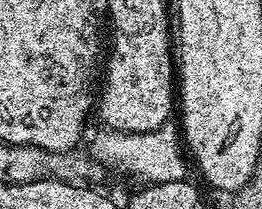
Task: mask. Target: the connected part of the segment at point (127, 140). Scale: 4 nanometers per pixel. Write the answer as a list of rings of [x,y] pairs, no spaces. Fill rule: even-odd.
[[[168,122],[152,132],[117,132],[102,130],[91,140],[91,152],[96,165],[104,164],[123,176],[136,176],[139,182],[159,184],[187,180],[187,164],[183,161],[185,148],[181,143],[181,132],[174,123]]]

